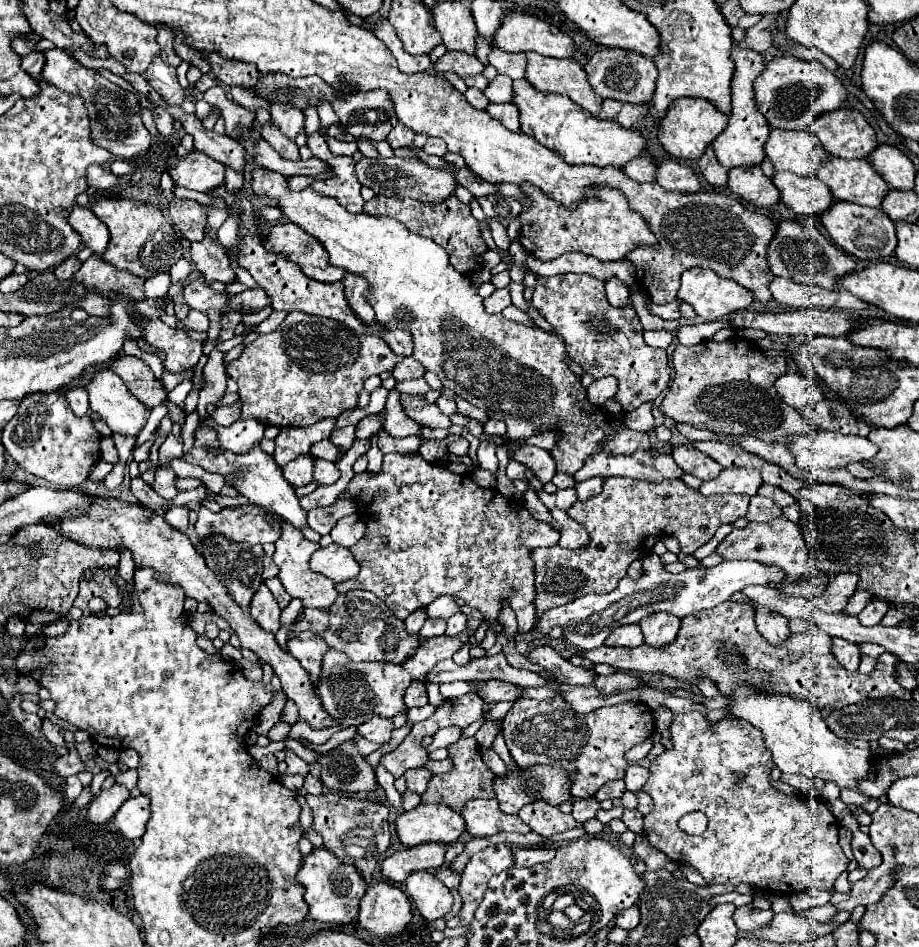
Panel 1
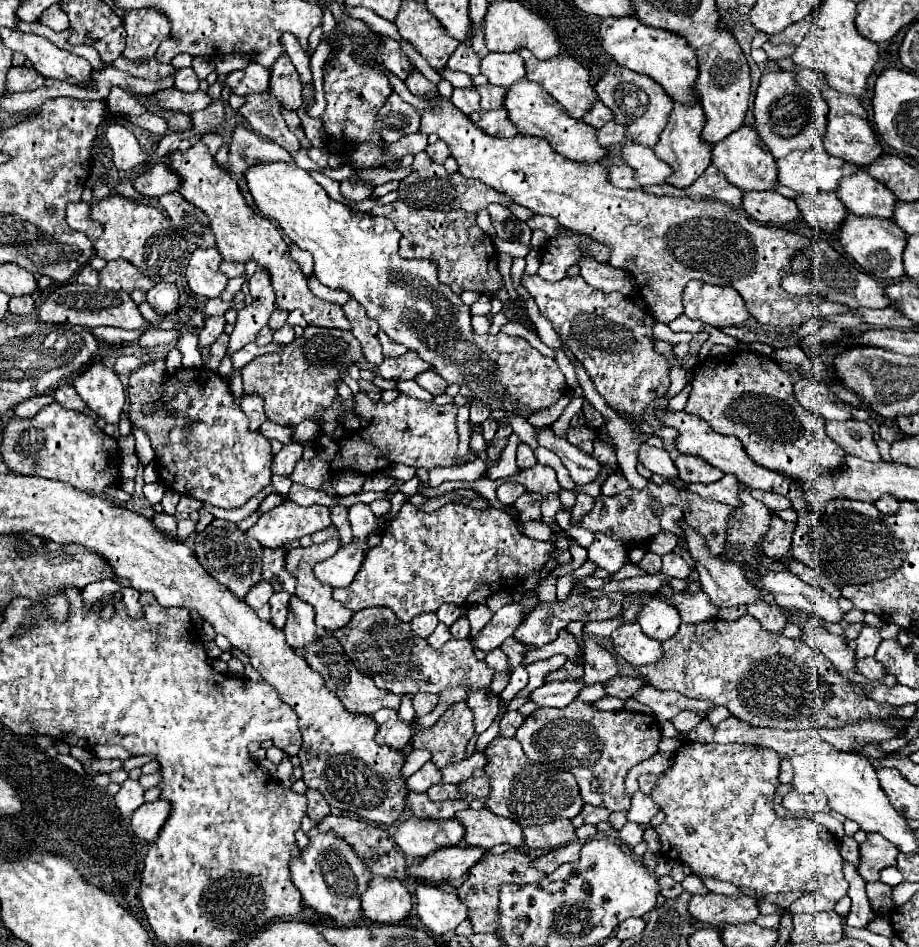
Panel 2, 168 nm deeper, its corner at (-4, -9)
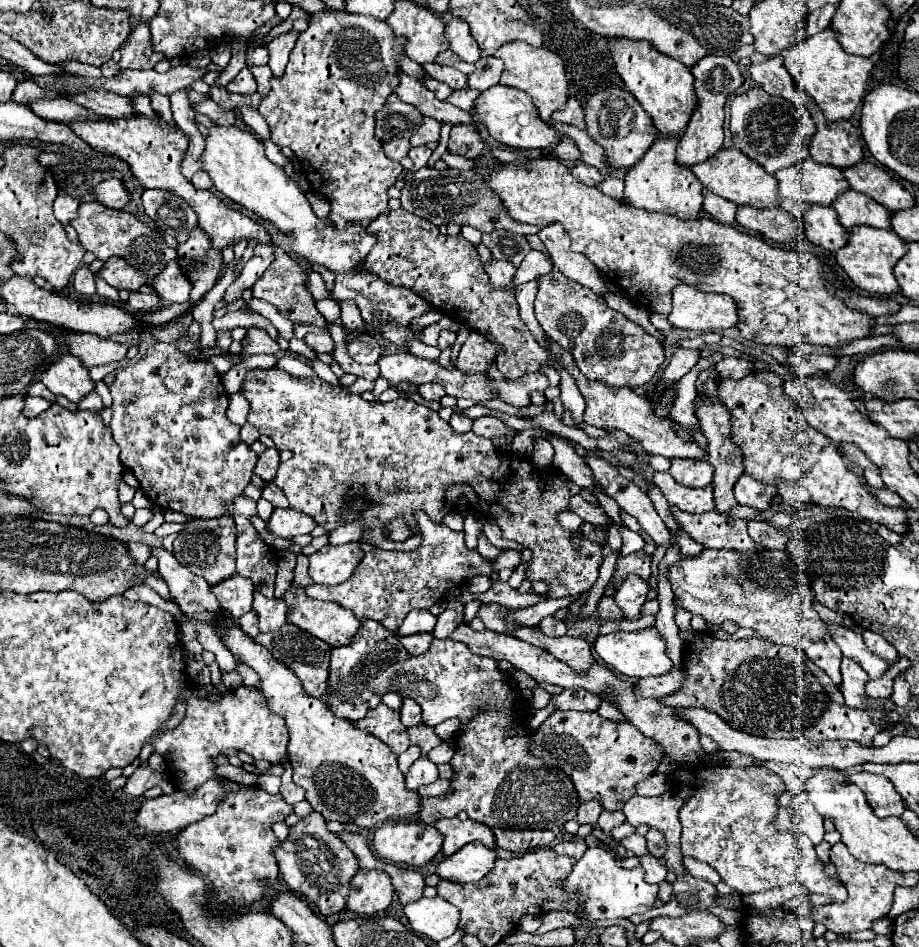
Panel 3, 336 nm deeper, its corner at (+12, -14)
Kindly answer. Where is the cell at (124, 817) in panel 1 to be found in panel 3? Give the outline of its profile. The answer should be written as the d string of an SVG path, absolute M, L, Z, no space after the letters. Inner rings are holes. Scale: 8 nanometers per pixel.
M210 779L204 785L200 785L192 795L186 795L184 791L174 791L170 795L160 795L156 799L148 799L140 805L136 817L134 817L134 827L142 829L144 833L172 833L172 831L180 831L182 827L186 827L188 823L200 821L206 815L212 815L216 805L220 803L220 799L224 797L226 791L234 791L238 783L234 781L226 781L220 783L218 779Z

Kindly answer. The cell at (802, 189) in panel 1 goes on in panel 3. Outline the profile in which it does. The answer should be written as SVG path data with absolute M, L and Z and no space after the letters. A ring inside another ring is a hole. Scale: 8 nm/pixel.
M810 205L804 217L804 231L810 243L820 245L828 251L838 251L848 239L848 231L838 223L832 207Z

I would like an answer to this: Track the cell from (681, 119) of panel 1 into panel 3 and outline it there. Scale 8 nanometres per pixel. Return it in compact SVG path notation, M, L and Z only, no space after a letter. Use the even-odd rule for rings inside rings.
M658 135L658 139L650 145L644 157L628 171L624 179L624 203L634 207L644 207L648 211L662 211L676 215L680 219L696 219L702 209L702 183L696 175L678 165L674 159L674 149L678 145L678 137L672 135Z

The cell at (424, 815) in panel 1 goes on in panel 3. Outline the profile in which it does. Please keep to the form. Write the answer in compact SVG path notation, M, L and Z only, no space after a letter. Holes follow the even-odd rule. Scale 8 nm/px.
M386 821L374 835L374 849L380 857L408 865L426 865L442 847L444 835L434 825L420 821Z

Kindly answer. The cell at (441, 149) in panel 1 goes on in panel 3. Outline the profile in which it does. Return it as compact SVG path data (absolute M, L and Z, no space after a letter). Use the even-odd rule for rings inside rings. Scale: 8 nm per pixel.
M412 147L408 157L414 161L414 169L420 169L420 167L426 167L428 165L428 159L430 159L432 151L428 147Z

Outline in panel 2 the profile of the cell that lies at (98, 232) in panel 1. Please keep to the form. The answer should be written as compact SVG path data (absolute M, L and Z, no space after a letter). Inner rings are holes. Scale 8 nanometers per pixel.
M68 202L66 206L66 222L72 230L84 232L90 240L100 238L102 226L98 222L92 222L90 218L90 204L88 202Z

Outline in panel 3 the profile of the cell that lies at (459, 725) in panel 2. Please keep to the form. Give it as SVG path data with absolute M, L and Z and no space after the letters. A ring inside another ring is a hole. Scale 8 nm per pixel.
M428 725L410 727L406 733L408 733L408 737L410 737L410 745L420 747L424 757L428 755L428 751L432 751L434 747L438 747L438 745L442 743L442 739L434 733L434 727L428 727Z

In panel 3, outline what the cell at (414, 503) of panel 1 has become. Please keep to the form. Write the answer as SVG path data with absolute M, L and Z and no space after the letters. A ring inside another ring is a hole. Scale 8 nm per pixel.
M416 511L416 523L422 533L422 545L414 551L384 551L374 547L364 553L352 577L340 585L308 585L306 595L320 601L332 601L340 607L352 609L356 619L374 619L388 631L396 631L404 617L412 609L430 609L432 605L446 601L446 597L466 585L464 581L486 575L490 577L500 569L514 569L522 561L522 553L514 549L502 549L496 559L484 559L478 549L468 549L464 531L452 531L444 523L432 523L424 511Z

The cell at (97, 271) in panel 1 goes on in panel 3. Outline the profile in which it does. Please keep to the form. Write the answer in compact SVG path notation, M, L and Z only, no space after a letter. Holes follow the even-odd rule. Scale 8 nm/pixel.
M118 257L108 259L102 265L102 269L98 271L98 275L118 291L126 289L126 291L134 293L146 283L146 277L142 273L138 273L134 267L130 267L124 259L118 259Z

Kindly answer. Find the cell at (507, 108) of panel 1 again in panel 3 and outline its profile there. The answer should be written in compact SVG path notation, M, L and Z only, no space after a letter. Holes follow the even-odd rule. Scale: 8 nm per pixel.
M456 125L450 131L450 141L448 141L448 153L454 155L464 155L464 157L476 157L486 149L486 141L478 127L468 127L468 125Z

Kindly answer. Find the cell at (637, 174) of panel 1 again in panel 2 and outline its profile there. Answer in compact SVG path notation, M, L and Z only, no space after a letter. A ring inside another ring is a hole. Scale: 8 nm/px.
M612 164L608 168L608 172L610 172L608 178L614 186L618 186L618 188L640 188L640 184L632 178L632 170L628 170L628 166Z

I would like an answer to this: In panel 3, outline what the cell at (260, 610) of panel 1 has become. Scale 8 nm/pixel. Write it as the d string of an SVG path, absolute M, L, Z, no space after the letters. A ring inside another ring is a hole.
M234 575L232 579L214 585L212 593L216 595L220 607L232 615L232 619L240 619L244 613L252 611L254 585L250 579Z

